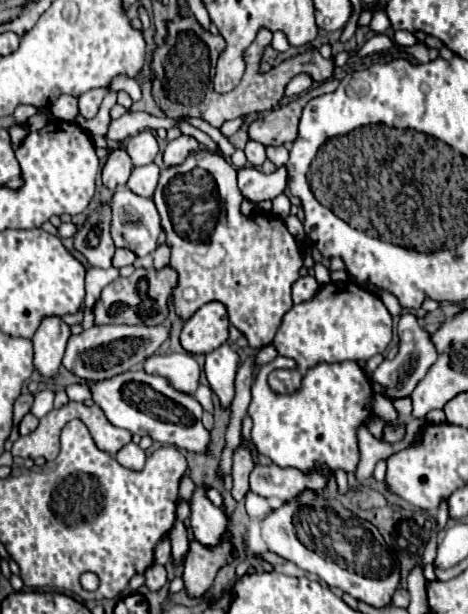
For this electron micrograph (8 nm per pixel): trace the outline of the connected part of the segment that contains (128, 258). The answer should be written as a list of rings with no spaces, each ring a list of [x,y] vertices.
[[[117,249],[115,255],[113,255],[113,267],[125,267],[125,265],[131,265],[135,261],[135,253],[129,251],[129,249]]]

